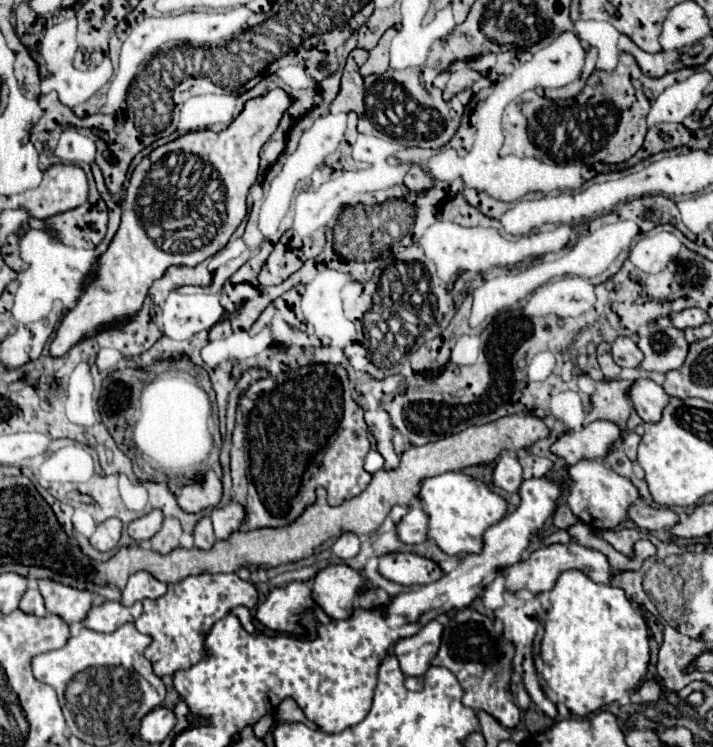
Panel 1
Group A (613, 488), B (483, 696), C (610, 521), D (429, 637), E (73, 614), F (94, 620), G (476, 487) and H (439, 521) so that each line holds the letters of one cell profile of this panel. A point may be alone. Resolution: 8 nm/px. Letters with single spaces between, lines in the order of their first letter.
A C
B
D
E
F
G H

